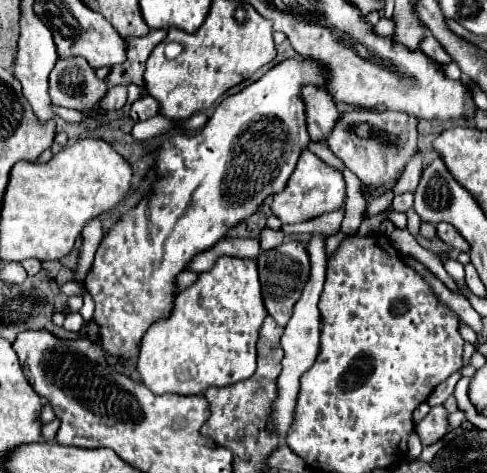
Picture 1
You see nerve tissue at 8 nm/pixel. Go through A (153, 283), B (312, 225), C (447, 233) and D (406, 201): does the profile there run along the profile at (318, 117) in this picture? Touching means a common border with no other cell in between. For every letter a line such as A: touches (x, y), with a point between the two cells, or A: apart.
A: touches (304, 106)
B: apart
C: apart
D: apart

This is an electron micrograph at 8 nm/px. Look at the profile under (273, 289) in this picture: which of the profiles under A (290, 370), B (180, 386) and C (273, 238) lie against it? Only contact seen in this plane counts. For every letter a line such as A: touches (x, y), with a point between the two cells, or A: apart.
A: touches (303, 285)
B: touches (260, 288)
C: touches (275, 247)

